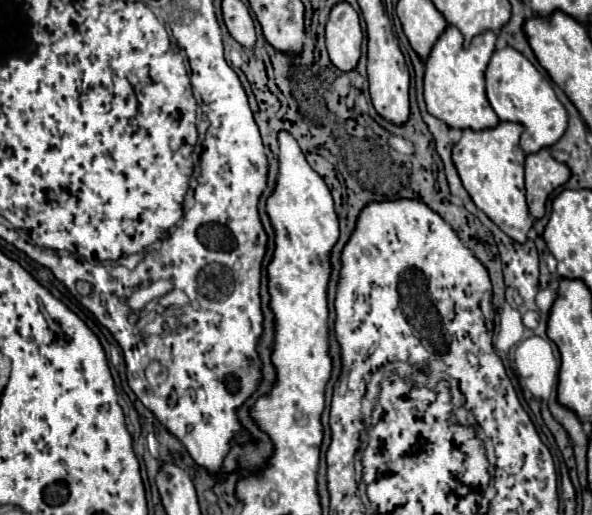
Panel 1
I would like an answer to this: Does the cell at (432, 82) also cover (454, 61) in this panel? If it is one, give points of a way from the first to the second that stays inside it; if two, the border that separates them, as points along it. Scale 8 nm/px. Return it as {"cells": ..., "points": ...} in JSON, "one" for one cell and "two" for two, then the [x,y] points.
{"cells":"one","points":[[442,71]]}

